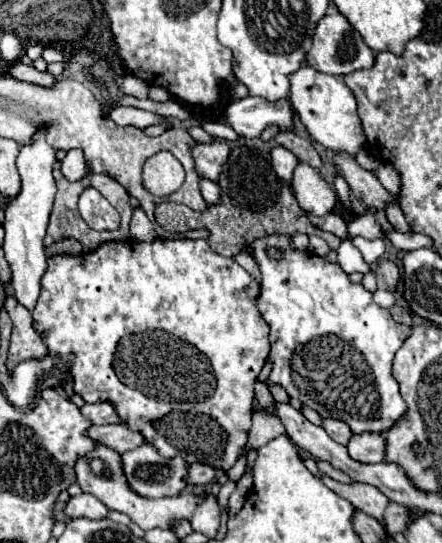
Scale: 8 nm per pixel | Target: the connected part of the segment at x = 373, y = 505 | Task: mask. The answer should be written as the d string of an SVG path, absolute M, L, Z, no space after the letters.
M323 475L321 479L327 484L327 488L339 492L339 496L349 500L357 510L363 510L365 514L369 514L377 520L383 520L383 512L385 512L389 498L385 494L381 494L377 488L373 488L369 484L361 484L361 482L339 484L339 482Z

